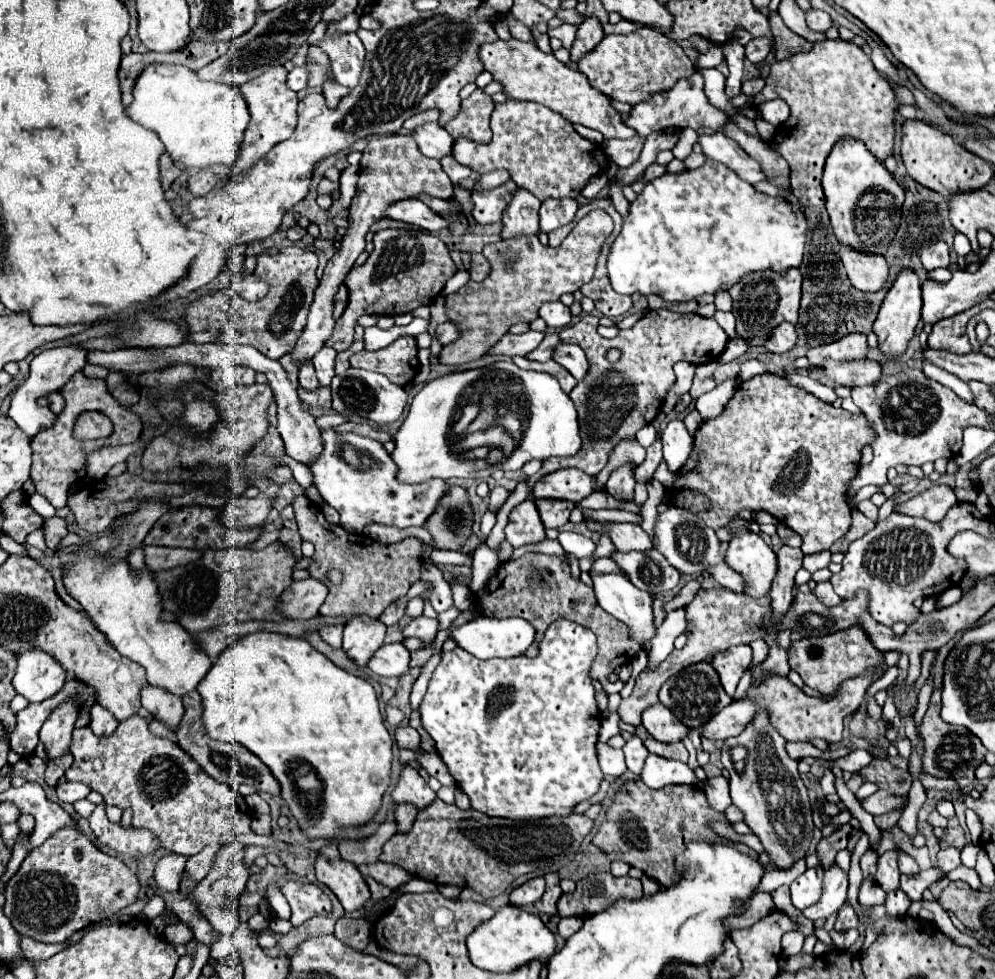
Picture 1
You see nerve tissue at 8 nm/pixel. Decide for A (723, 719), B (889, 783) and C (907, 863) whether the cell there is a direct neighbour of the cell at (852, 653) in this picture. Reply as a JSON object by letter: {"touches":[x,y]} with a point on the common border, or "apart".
{"A":{"touches":[845,682]},"B":"apart","C":"apart"}

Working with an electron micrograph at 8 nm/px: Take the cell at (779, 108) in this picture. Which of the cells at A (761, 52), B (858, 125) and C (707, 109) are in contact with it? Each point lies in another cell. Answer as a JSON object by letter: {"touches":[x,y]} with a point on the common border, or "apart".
{"A":"apart","B":{"touches":[787,105]},"C":"apart"}

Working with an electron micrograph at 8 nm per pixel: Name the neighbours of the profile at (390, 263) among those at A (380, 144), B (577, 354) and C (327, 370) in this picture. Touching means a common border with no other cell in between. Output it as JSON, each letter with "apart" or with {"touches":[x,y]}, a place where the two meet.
{"A":{"touches":[331,332]},"B":"apart","C":{"touches":[331,347]}}

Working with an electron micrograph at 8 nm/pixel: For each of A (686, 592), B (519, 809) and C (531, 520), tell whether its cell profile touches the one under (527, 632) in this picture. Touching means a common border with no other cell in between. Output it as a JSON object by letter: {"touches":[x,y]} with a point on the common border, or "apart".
{"A":"apart","B":{"touches":[488,658]},"C":"apart"}

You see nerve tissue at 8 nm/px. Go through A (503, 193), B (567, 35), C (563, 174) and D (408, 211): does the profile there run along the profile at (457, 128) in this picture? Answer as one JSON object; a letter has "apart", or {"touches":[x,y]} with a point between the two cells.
{"A":"apart","B":"apart","C":{"touches":[491,128]},"D":"apart"}

